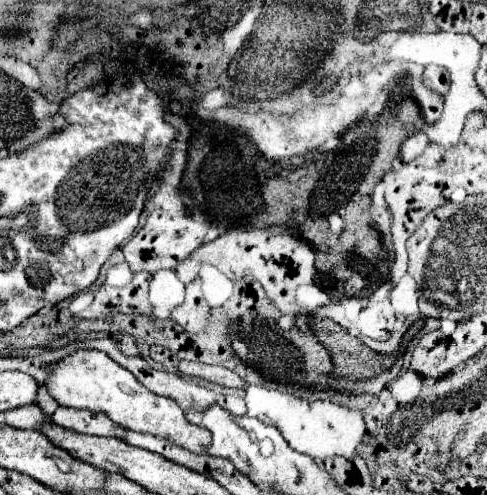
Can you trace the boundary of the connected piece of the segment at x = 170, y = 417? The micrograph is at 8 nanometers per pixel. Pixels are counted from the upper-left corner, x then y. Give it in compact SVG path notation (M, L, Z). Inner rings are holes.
M76 350L64 360L58 360L54 364L48 364L46 368L46 382L50 396L60 406L70 408L84 408L90 412L104 412L112 422L120 424L122 428L130 428L136 432L148 432L162 438L168 438L170 442L180 444L182 448L190 452L204 454L204 446L210 444L208 430L204 428L192 428L192 424L186 420L182 408L166 396L158 396L144 388L136 380L132 372L116 364L108 354L98 350Z

